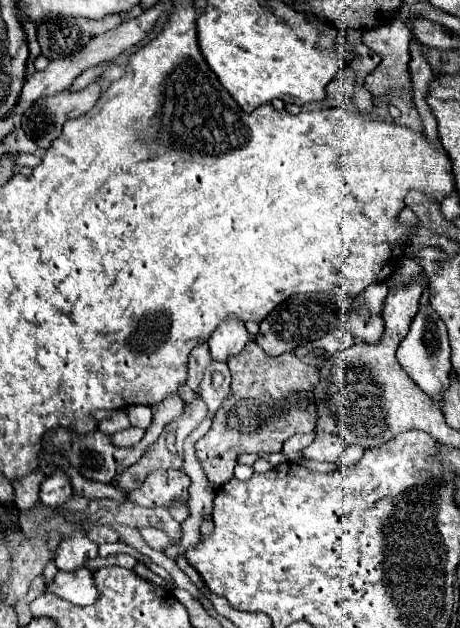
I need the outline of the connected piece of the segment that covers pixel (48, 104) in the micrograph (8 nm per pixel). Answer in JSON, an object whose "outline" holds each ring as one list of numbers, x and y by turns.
{"outline":[[90,83,86,89,78,93,60,91,54,97,38,99,24,115,22,115,22,129,26,133,40,133,36,143,40,149,46,149,54,137,60,135,62,125,68,119,76,119,86,115,96,101,100,99,100,85]]}

